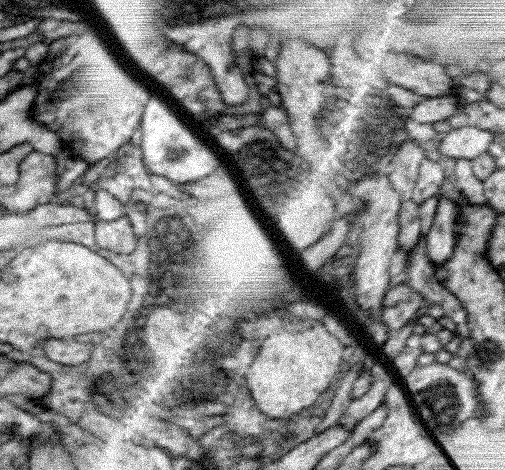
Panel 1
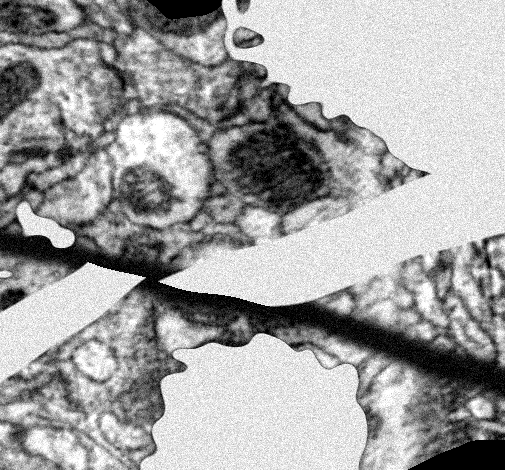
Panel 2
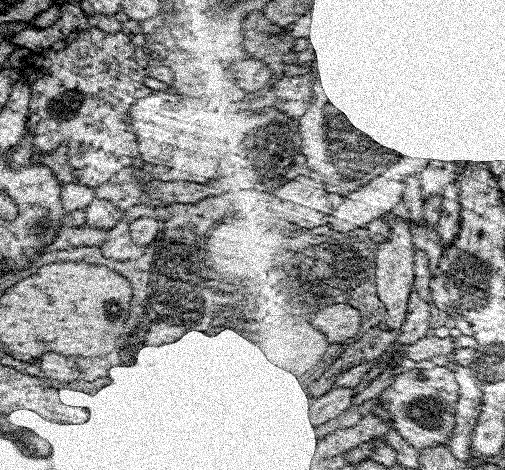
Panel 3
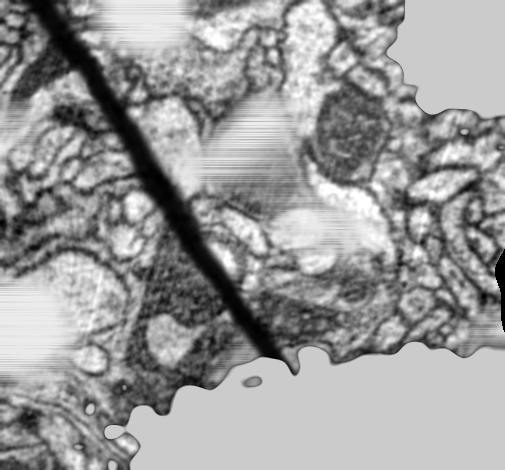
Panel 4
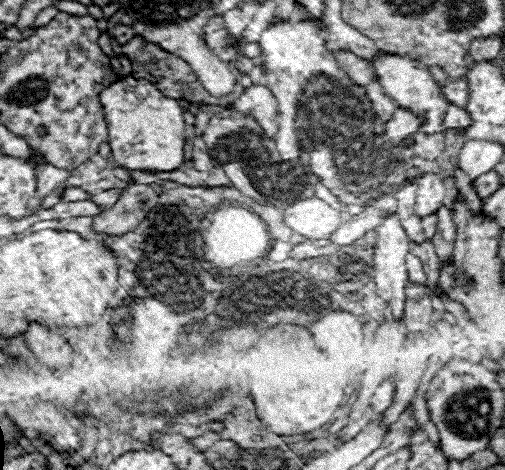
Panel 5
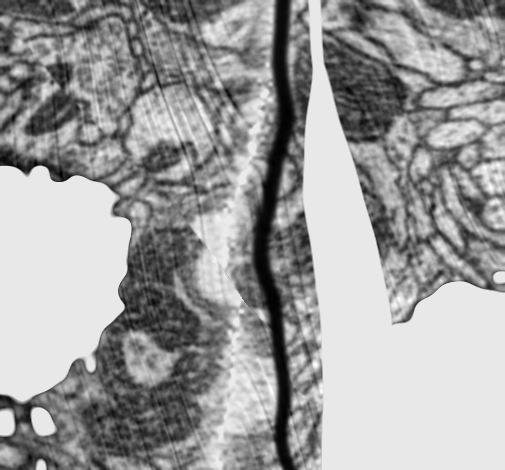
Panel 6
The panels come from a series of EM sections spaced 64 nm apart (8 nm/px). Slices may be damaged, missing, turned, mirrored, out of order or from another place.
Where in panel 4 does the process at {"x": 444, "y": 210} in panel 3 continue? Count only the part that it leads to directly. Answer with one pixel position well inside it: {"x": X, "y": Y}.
{"x": 471, "y": 299}

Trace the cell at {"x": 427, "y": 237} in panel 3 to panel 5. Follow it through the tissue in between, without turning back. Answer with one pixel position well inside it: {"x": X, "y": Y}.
{"x": 432, "y": 269}

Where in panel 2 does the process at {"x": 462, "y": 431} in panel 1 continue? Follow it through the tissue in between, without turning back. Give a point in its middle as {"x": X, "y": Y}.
{"x": 482, "y": 410}

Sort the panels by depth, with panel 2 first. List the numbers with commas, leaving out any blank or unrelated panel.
2, 4, 6, 1, 5, 3

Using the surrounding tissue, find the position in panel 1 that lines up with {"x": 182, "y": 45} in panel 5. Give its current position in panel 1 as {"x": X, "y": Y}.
{"x": 207, "y": 46}

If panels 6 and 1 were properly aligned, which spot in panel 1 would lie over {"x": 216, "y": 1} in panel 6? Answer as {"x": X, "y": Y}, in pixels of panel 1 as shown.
{"x": 205, "y": 7}

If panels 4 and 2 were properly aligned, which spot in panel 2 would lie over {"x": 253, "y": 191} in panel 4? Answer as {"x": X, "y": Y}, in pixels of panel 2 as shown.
{"x": 274, "y": 188}

